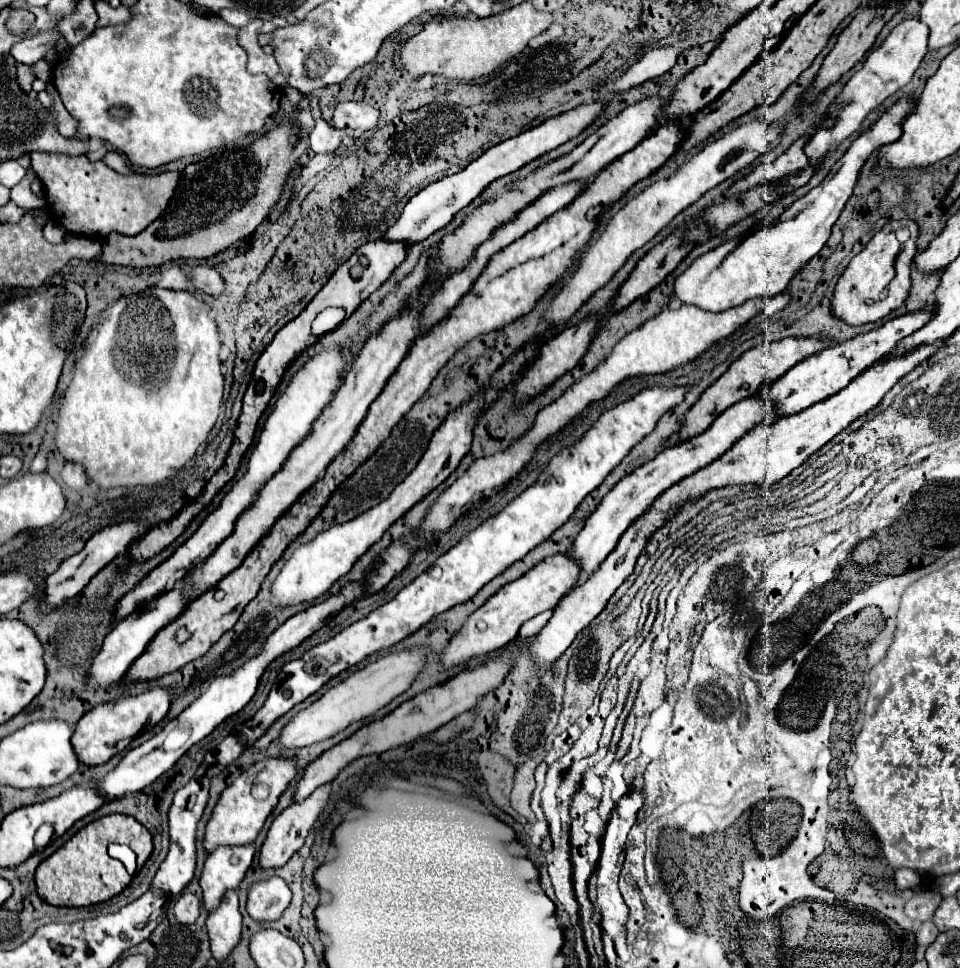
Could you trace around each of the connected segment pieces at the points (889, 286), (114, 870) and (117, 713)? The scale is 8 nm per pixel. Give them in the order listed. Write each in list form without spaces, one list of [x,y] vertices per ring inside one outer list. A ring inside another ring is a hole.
[[[913,219],[889,221],[883,225],[883,229],[875,233],[865,249],[857,253],[843,271],[833,293],[833,315],[849,325],[863,325],[879,321],[899,309],[911,291],[911,269],[917,255],[917,239],[919,227]]]
[[[107,815],[101,817],[87,827],[83,827],[75,837],[71,837],[61,849],[57,849],[49,859],[45,859],[37,867],[37,893],[51,905],[57,907],[85,907],[111,899],[121,893],[129,883],[131,875],[125,871],[121,861],[109,859],[107,845],[109,843],[125,843],[137,853],[139,869],[145,865],[153,851],[153,837],[145,825],[141,825],[131,815]]]
[[[155,685],[139,695],[119,697],[115,701],[101,703],[89,709],[75,725],[73,739],[75,739],[75,753],[79,753],[79,761],[85,765],[107,763],[115,753],[121,753],[141,731],[153,729],[159,721],[163,721],[171,703],[173,703],[173,689]]]

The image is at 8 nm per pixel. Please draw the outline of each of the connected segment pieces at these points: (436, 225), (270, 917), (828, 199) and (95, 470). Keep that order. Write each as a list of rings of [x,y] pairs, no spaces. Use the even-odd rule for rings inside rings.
[[[589,103],[589,105],[581,105],[573,111],[567,111],[563,115],[557,115],[553,119],[547,119],[545,123],[517,135],[511,137],[495,147],[491,147],[489,151],[485,151],[479,159],[475,159],[473,163],[469,163],[463,171],[451,175],[451,177],[443,177],[431,185],[427,185],[425,189],[421,189],[415,197],[409,199],[409,203],[405,205],[401,217],[395,221],[395,225],[391,225],[383,239],[385,241],[397,241],[403,243],[405,247],[411,247],[423,239],[427,239],[431,233],[435,233],[437,229],[443,229],[457,211],[461,211],[463,207],[467,207],[493,179],[499,179],[503,175],[509,175],[517,169],[521,169],[523,165],[531,163],[533,159],[541,157],[543,153],[559,147],[561,143],[577,137],[585,127],[589,127],[601,113],[603,113],[605,105],[599,103]]]
[[[281,877],[257,881],[249,889],[247,913],[259,921],[275,921],[291,903],[291,889]]]
[[[903,97],[893,107],[889,107],[881,119],[861,137],[853,141],[849,151],[831,167],[829,175],[811,189],[805,197],[797,199],[789,209],[781,213],[781,217],[765,227],[753,229],[739,239],[725,241],[713,251],[697,257],[689,269],[675,281],[675,297],[681,303],[693,303],[707,311],[723,311],[729,307],[743,305],[755,297],[775,297],[783,289],[787,289],[791,277],[821,251],[825,241],[831,235],[831,227],[841,215],[845,201],[853,193],[853,185],[857,175],[867,161],[867,157],[885,143],[891,143],[901,137],[901,121],[913,107],[915,97]]]
[[[151,287],[119,299],[97,317],[97,331],[65,391],[57,447],[67,461],[81,463],[99,487],[155,485],[181,469],[213,429],[223,399],[225,377],[219,361],[219,333],[205,301],[189,291]]]

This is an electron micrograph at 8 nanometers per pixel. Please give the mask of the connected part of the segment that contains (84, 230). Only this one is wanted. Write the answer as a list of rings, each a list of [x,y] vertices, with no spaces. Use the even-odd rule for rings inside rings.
[[[33,153],[33,169],[37,173],[37,177],[43,181],[45,189],[47,189],[47,205],[49,207],[61,207],[61,213],[57,215],[59,223],[75,235],[95,235],[95,237],[107,237],[109,233],[121,233],[121,235],[137,235],[141,233],[149,223],[153,223],[163,209],[167,207],[179,173],[167,171],[167,173],[159,173],[155,177],[149,175],[121,175],[117,171],[113,171],[111,167],[107,167],[103,161],[91,163],[85,155],[63,155],[63,153]]]

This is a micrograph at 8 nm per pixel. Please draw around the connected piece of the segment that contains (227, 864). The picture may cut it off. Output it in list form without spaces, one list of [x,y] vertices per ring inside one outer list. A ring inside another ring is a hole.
[[[253,843],[239,847],[217,847],[213,853],[209,853],[199,879],[203,889],[203,903],[209,911],[213,911],[219,905],[227,889],[239,887],[241,879],[251,867],[253,857]]]

